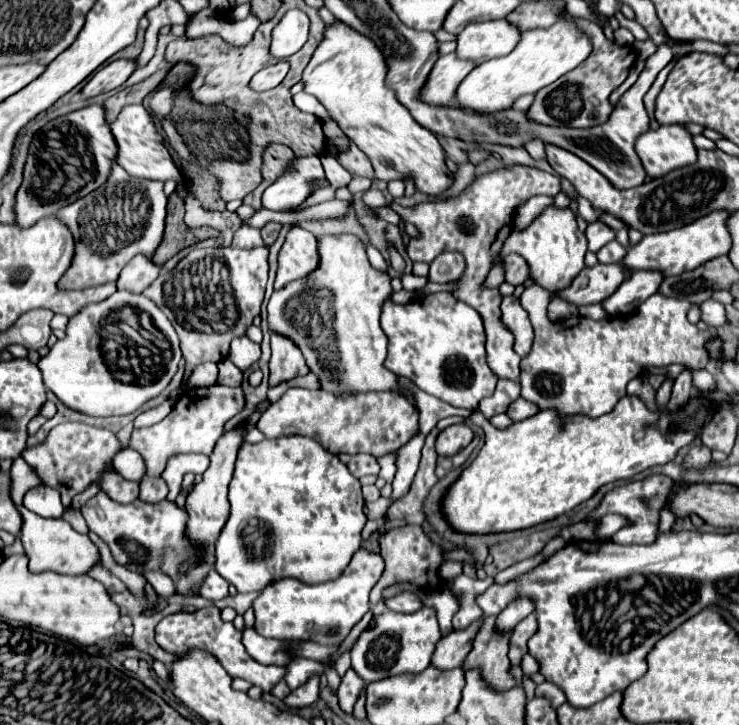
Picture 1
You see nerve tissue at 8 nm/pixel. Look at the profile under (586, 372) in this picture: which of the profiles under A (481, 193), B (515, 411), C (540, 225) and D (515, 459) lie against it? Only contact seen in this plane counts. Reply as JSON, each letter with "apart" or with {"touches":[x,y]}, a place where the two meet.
{"A":{"touches":[519,368]},"B":{"touches":[530,402]},"C":{"touches":[544,287]},"D":{"touches":[581,414]}}

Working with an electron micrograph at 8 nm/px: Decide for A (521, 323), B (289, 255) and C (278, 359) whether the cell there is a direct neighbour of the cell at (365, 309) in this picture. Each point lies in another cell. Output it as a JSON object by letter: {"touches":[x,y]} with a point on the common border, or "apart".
{"A":"apart","B":{"touches":[307,274]},"C":{"touches":[295,345]}}

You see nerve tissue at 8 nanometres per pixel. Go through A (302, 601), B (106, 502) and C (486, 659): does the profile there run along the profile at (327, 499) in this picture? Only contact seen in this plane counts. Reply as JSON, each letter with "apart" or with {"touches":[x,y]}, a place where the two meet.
{"A":{"touches":[313,583]},"B":{"touches":[215,556]},"C":"apart"}

